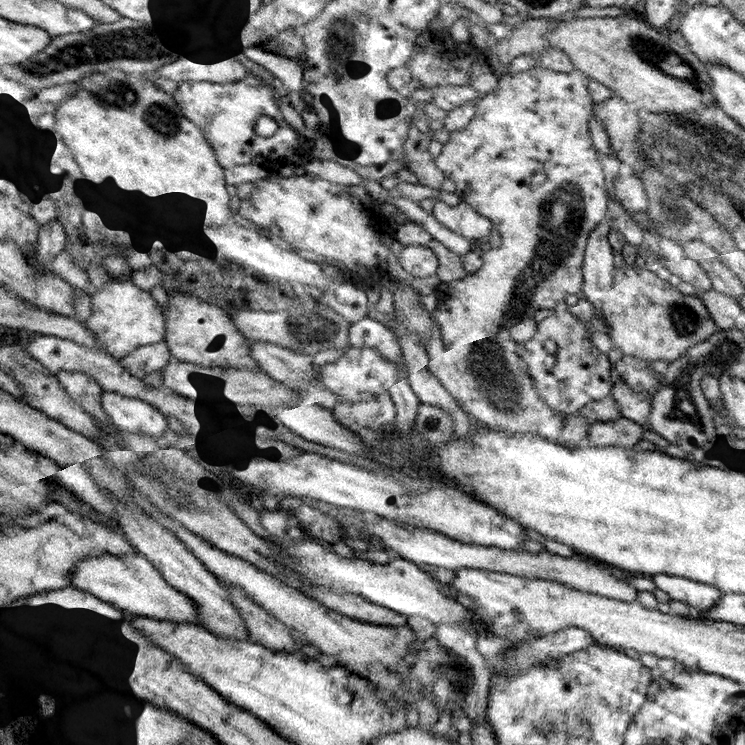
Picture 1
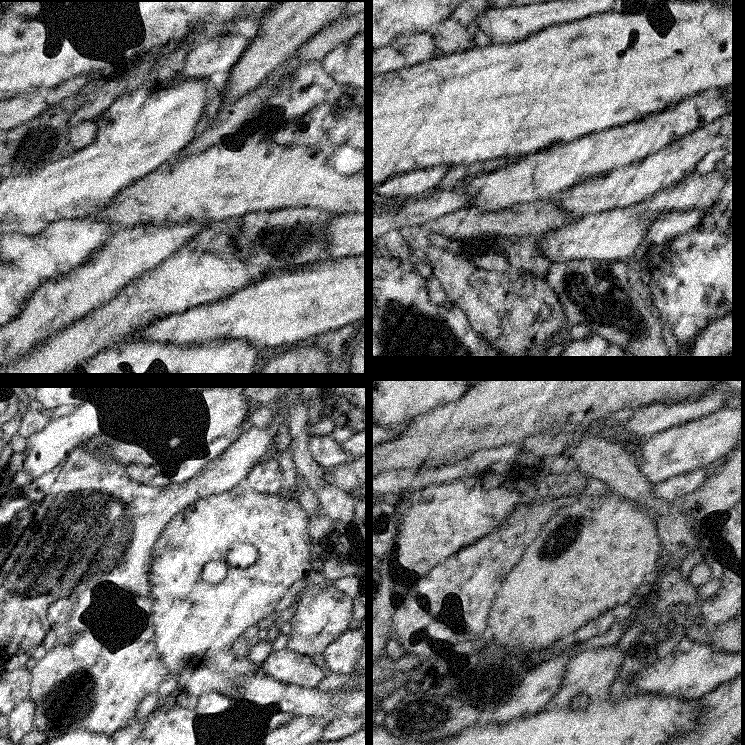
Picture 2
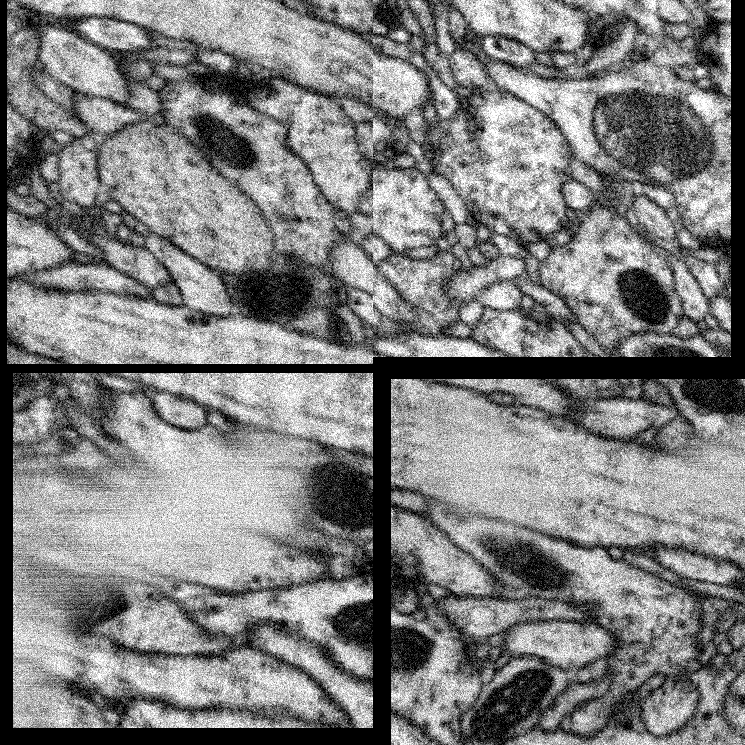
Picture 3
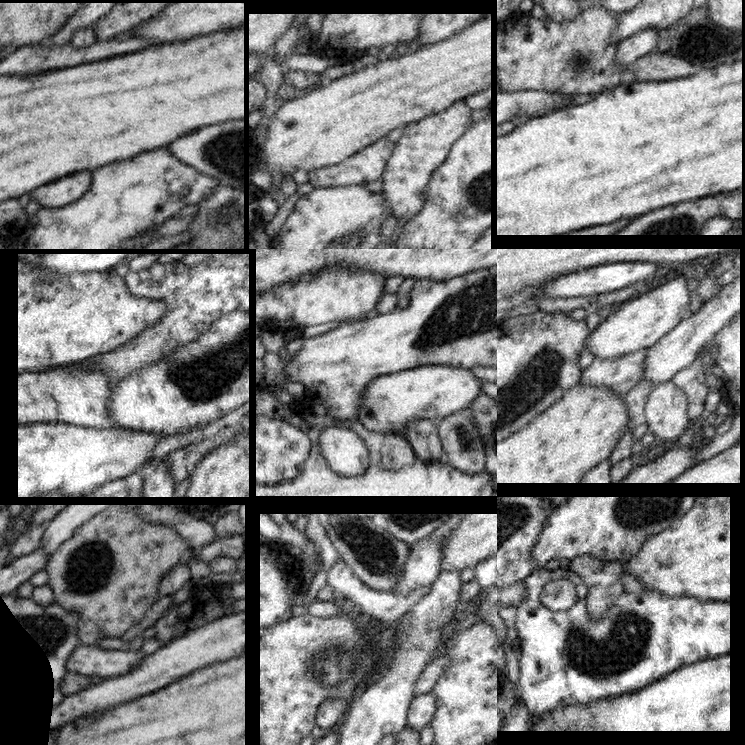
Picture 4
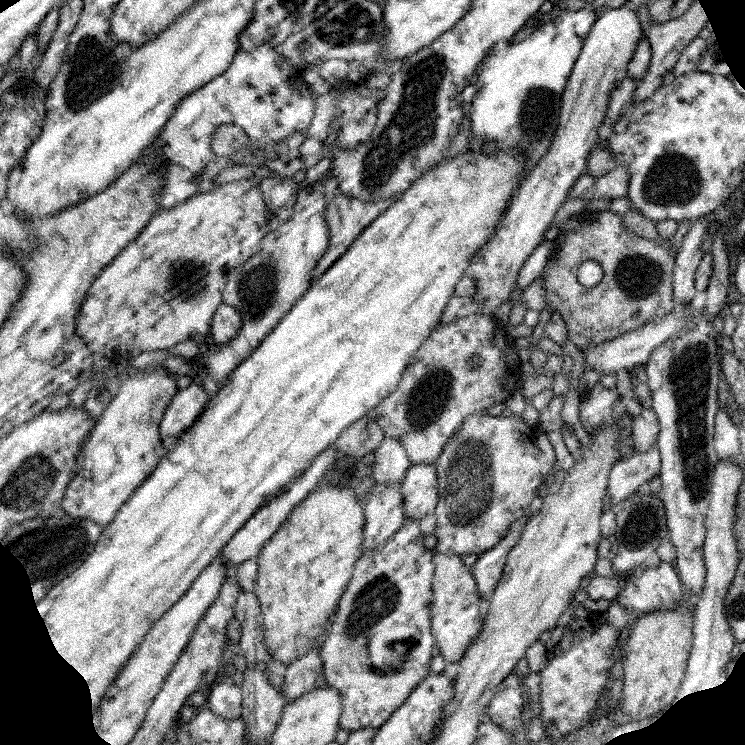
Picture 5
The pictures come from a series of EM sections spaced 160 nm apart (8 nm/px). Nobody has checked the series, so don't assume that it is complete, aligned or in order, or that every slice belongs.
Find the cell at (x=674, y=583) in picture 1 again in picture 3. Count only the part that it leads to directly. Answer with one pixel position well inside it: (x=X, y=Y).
(x=692, y=566)

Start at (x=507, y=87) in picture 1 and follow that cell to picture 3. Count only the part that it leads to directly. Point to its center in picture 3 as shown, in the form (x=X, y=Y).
(x=507, y=160)

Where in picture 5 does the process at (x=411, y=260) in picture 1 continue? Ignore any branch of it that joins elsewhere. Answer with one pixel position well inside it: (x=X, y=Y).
(x=418, y=486)

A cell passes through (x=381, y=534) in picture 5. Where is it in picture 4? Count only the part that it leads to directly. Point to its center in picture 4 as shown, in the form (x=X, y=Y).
(x=666, y=0)

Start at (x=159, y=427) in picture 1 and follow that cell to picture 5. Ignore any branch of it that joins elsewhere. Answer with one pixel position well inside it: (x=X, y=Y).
(x=182, y=410)

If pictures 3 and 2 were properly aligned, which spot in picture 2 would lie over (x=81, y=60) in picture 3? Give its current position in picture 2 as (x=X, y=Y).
(x=665, y=450)

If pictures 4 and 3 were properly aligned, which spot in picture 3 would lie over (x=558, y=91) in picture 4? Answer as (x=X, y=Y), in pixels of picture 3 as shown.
(x=415, y=337)

